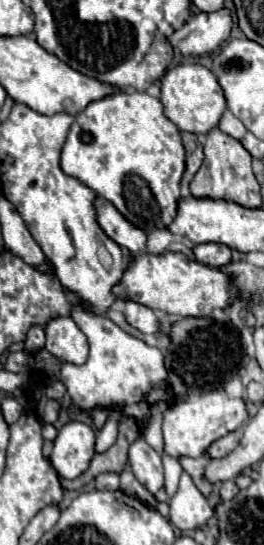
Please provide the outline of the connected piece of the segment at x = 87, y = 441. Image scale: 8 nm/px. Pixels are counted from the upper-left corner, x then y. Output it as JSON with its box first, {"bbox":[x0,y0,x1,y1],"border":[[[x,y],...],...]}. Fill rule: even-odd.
{"bbox":[51,420,95,480],"border":[[[81,420],[67,422],[53,442],[51,464],[55,472],[67,480],[79,478],[83,472],[87,472],[93,456],[95,430]]]}

